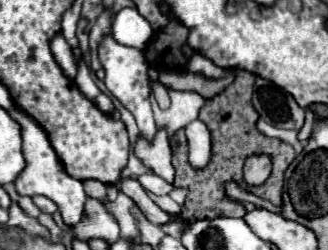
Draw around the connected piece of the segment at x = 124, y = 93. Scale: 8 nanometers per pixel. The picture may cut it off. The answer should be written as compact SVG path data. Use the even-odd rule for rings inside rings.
M108 33L106 37L102 37L100 45L98 45L98 59L106 71L104 83L108 87L108 91L134 115L138 129L142 131L142 135L146 139L152 139L156 133L156 123L152 117L152 107L150 107L150 77L148 77L148 63L144 59L144 53L140 49L134 47L126 47L114 41L112 33Z

